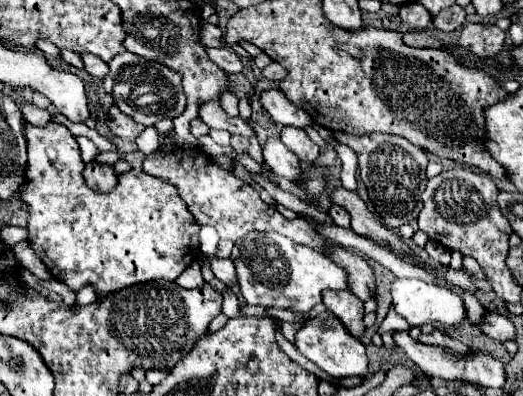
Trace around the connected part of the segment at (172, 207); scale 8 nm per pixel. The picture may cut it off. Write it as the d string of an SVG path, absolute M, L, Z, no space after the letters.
M48 123L46 129L38 129L38 127L32 127L32 125L26 125L26 141L28 141L28 165L26 165L26 179L28 183L22 185L22 199L28 203L28 213L30 213L30 221L28 221L28 241L30 241L30 247L36 251L36 255L42 259L42 263L48 267L48 271L52 273L54 279L66 283L72 291L80 291L82 287L86 285L92 285L94 291L96 291L96 303L98 301L104 301L108 295L120 291L120 289L126 289L130 285L138 285L138 283L146 283L146 281L156 281L156 279L164 279L164 281L176 281L176 277L190 265L196 261L200 249L200 241L198 241L198 231L200 231L200 225L194 221L194 215L188 211L186 203L180 199L178 191L174 185L168 185L152 175L146 175L142 169L132 169L128 173L119 174L118 189L110 191L110 193L98 193L98 191L92 191L84 177L82 177L82 171L84 171L84 161L80 157L80 149L78 149L78 143L76 139L72 137L72 133L64 127L64 125L58 125L58 123Z

